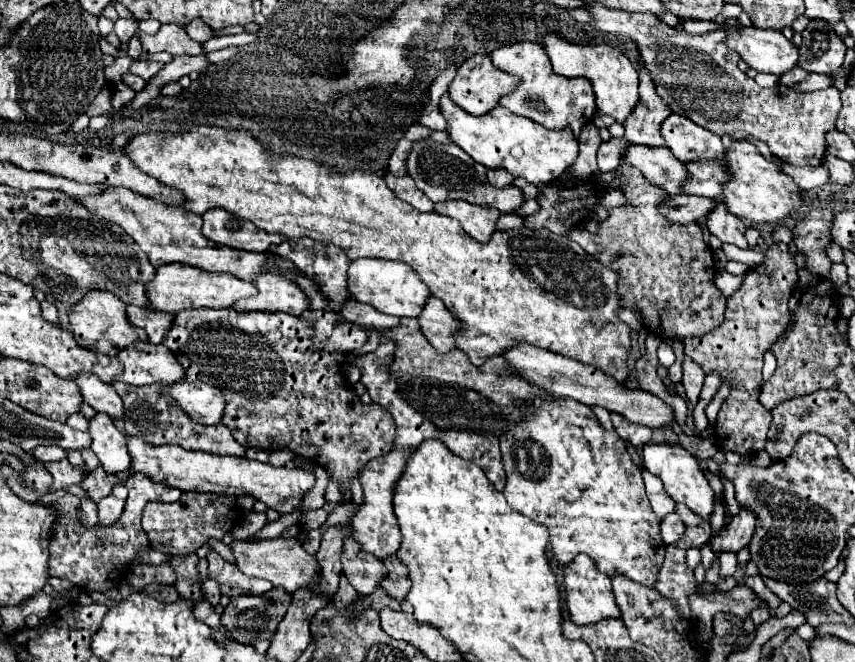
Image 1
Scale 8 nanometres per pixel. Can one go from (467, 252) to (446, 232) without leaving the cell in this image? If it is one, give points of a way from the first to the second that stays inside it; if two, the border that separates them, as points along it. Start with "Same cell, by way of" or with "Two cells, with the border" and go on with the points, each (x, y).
Same cell, by way of (448, 249)

